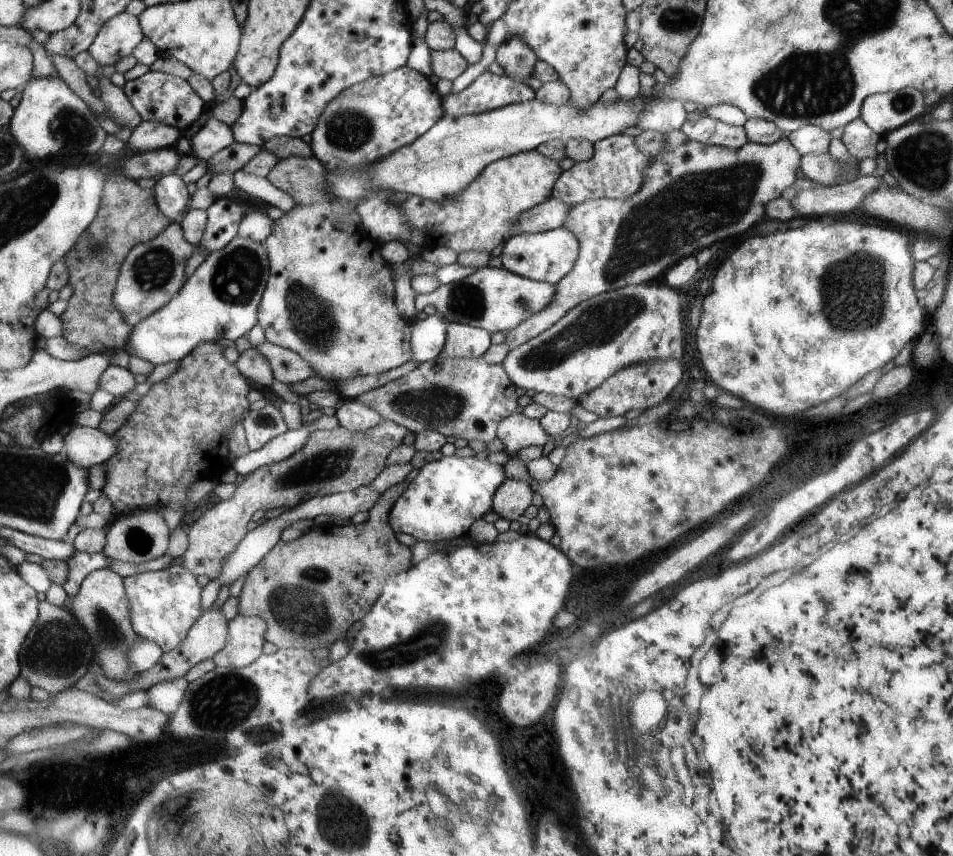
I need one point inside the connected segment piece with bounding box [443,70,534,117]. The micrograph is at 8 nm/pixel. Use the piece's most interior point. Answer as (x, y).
(488, 91)

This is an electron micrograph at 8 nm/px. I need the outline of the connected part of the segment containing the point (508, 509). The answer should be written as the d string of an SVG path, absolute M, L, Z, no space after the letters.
M506 478L492 496L491 511L501 519L522 520L524 510L531 505L531 484Z

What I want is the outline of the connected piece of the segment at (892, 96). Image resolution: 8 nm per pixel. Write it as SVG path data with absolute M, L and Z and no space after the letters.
M911 87L868 96L860 108L861 120L881 139L888 132L923 114L923 94Z

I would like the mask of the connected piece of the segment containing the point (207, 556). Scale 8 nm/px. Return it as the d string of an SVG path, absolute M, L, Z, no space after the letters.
M383 420L365 432L349 432L339 426L331 430L311 431L303 446L276 463L252 470L229 500L215 502L195 520L187 532L188 546L181 555L181 564L192 575L215 579L220 575L221 563L247 534L245 524L257 510L295 507L313 497L350 491L368 485L386 466L388 454L402 443L408 433L404 426Z

